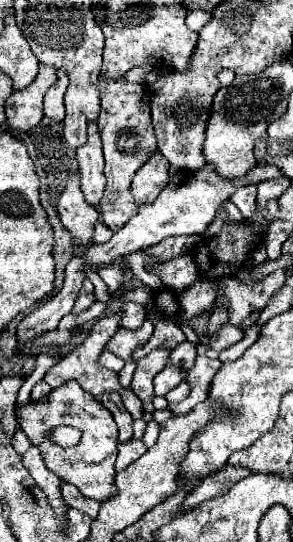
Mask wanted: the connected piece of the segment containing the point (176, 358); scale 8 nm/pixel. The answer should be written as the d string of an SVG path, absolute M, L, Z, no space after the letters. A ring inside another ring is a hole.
M182 342L170 354L170 364L176 364L176 366L180 366L184 370L190 370L194 360L196 360L196 346L190 344L190 342Z

